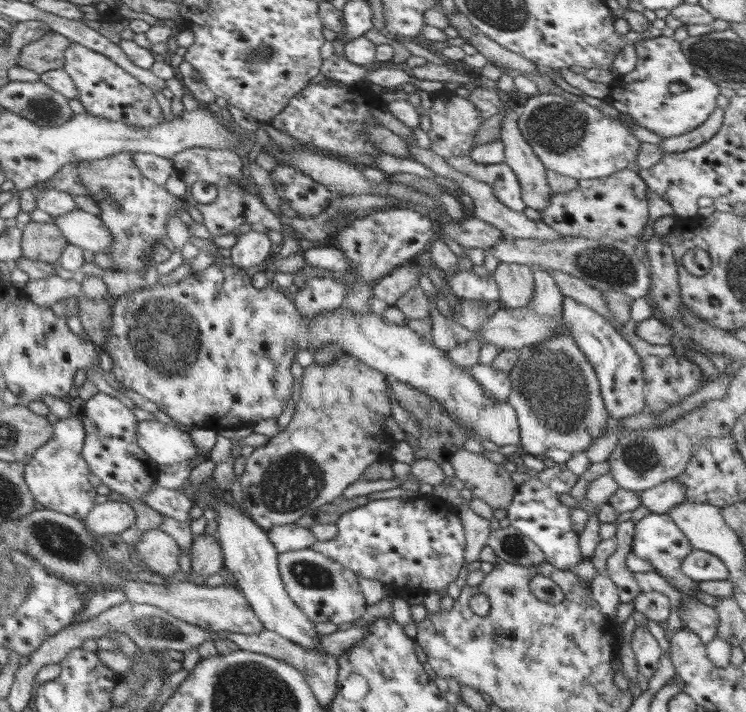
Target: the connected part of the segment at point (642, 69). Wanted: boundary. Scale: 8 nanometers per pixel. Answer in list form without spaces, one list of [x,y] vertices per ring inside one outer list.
[[[673,37],[666,38],[644,38],[634,43],[633,48],[637,53],[637,64],[635,70],[629,74],[618,76],[612,82],[610,94],[604,99],[620,113],[628,114],[640,127],[670,138],[688,134],[698,129],[716,110],[720,87],[709,78],[698,76],[694,73],[689,59],[681,52],[681,44]]]

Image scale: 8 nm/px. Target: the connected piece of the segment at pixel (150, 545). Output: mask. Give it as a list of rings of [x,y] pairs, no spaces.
[[[158,529],[143,532],[142,540],[132,550],[146,562],[147,569],[164,578],[171,580],[172,575],[181,570],[178,565],[181,549]]]

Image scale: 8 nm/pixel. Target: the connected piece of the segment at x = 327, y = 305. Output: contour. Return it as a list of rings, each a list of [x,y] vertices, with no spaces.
[[[312,277],[305,283],[306,287],[293,296],[294,306],[304,320],[314,320],[344,304],[346,289],[342,288],[339,279]]]

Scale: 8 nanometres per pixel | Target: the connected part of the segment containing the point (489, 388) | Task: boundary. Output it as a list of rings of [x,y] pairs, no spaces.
[[[476,363],[472,368],[466,369],[466,372],[480,382],[480,386],[488,392],[488,398],[507,402],[512,391],[512,382],[508,378],[507,372],[496,370],[491,365]]]

